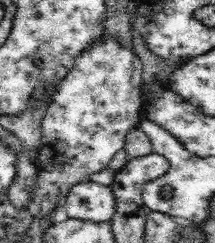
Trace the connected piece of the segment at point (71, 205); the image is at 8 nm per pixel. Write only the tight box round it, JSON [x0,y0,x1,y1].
[65,181,116,222]

